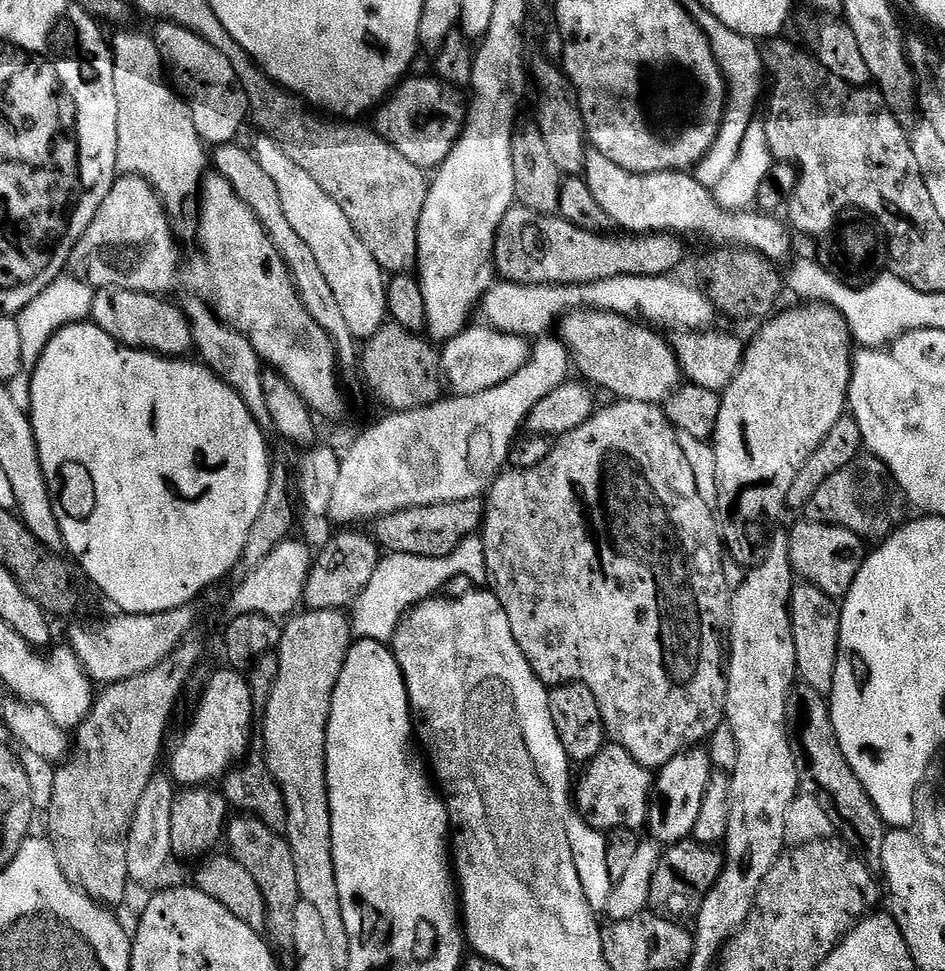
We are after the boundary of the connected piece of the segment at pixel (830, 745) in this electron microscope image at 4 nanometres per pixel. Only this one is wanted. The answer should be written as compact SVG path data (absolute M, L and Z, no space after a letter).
M793 687L786 706L786 730L790 750L796 759L800 792L810 798L818 798L822 810L830 814L830 822L839 839L858 850L865 860L879 861L886 825L870 794L866 794L862 782L858 782L858 774L850 770L846 754L842 754L829 701L818 695L813 688Z

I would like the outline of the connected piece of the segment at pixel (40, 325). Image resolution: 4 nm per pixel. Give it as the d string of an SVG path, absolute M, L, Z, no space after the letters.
M61 274L53 284L46 286L46 290L42 290L42 294L38 294L38 298L34 298L34 302L27 304L15 317L22 337L24 363L24 371L19 372L10 382L14 402L18 402L18 406L25 410L32 407L32 372L36 369L36 363L46 350L52 335L66 326L87 321L91 317L95 297L96 292L86 282L74 278L71 274Z

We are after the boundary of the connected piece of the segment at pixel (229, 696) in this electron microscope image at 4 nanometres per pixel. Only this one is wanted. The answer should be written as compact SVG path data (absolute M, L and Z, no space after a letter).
M223 666L204 684L200 692L200 701L196 704L196 713L184 732L184 737L176 744L172 752L172 772L170 776L177 785L186 788L208 786L213 782L223 781L224 777L249 755L248 743L252 740L252 715L257 715L258 704L252 699L252 691L248 685L248 677L243 671L231 666Z

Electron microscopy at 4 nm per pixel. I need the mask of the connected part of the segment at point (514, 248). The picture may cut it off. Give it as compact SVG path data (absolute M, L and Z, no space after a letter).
M514 206L498 226L492 259L499 279L509 284L589 284L619 276L667 276L675 273L675 268L684 260L684 244L681 237L671 232L599 236L590 230L578 230L578 226L566 222L559 214L543 216L534 210Z

